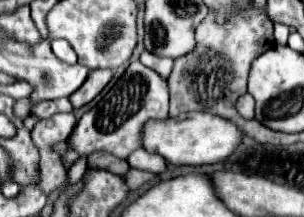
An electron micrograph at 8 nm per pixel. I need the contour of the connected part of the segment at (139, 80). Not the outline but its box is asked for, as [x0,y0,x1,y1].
[70,60,168,158]

